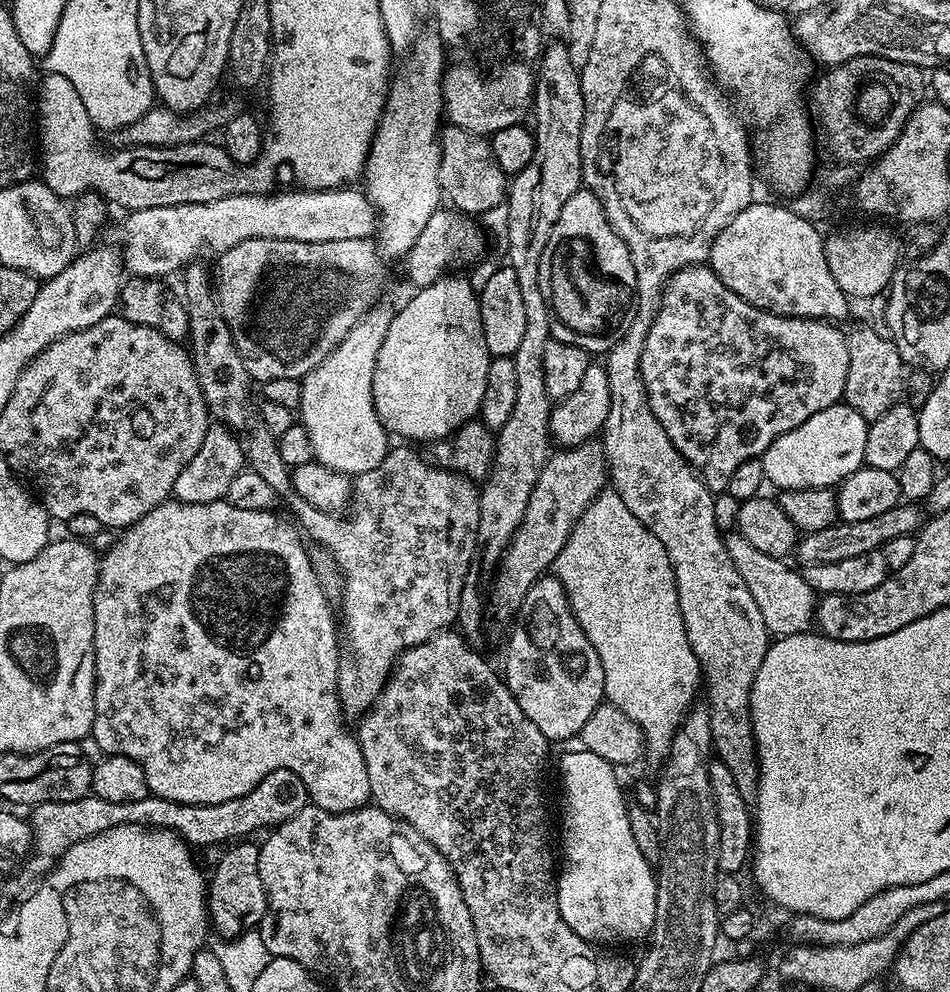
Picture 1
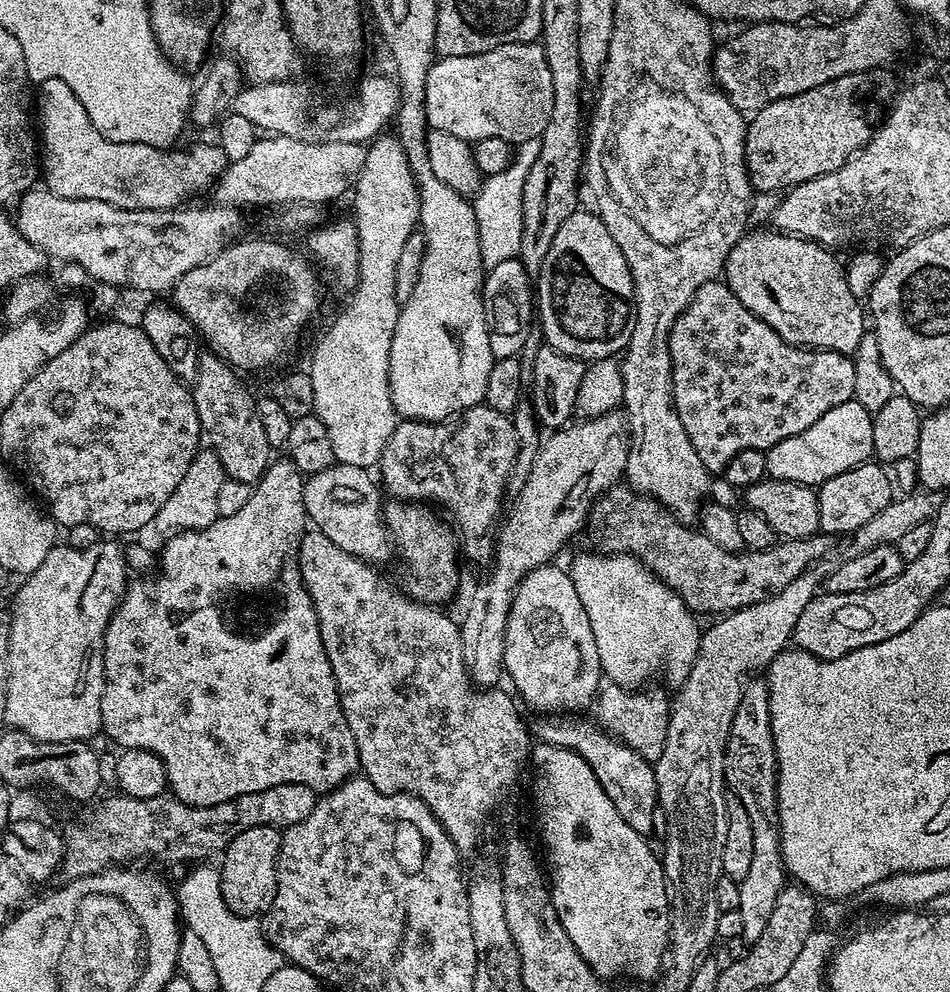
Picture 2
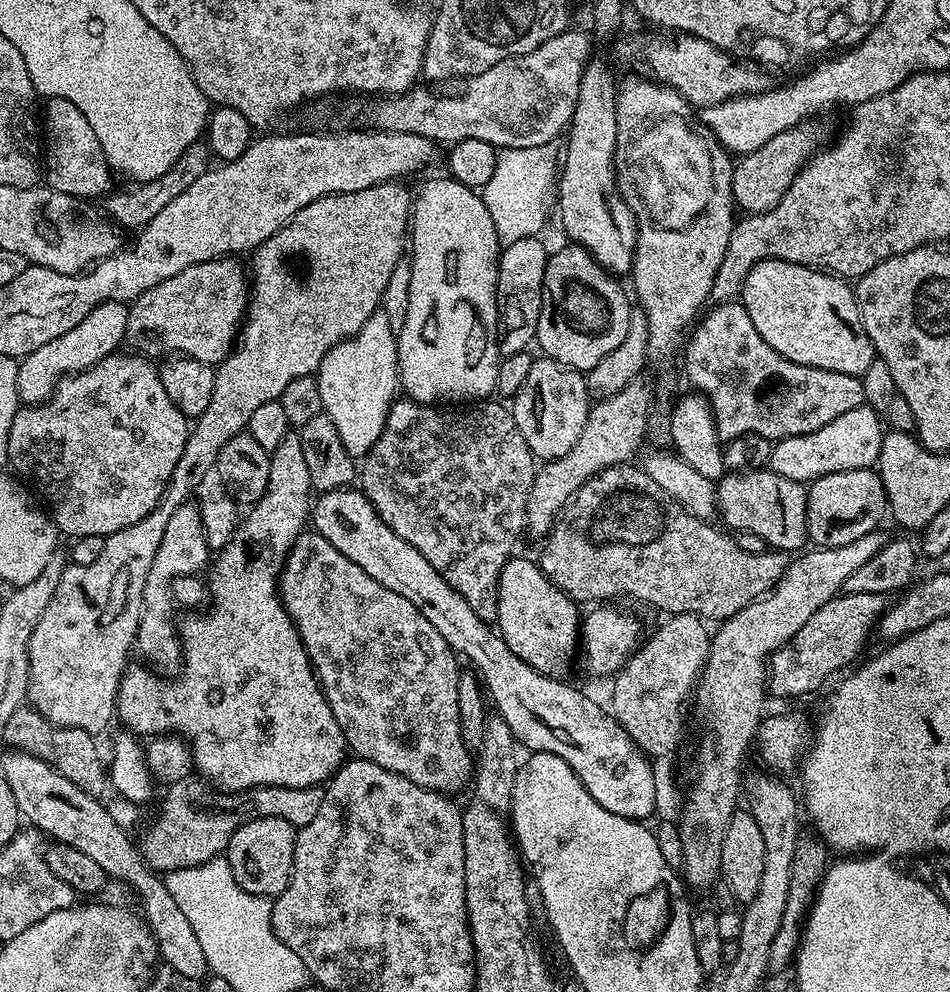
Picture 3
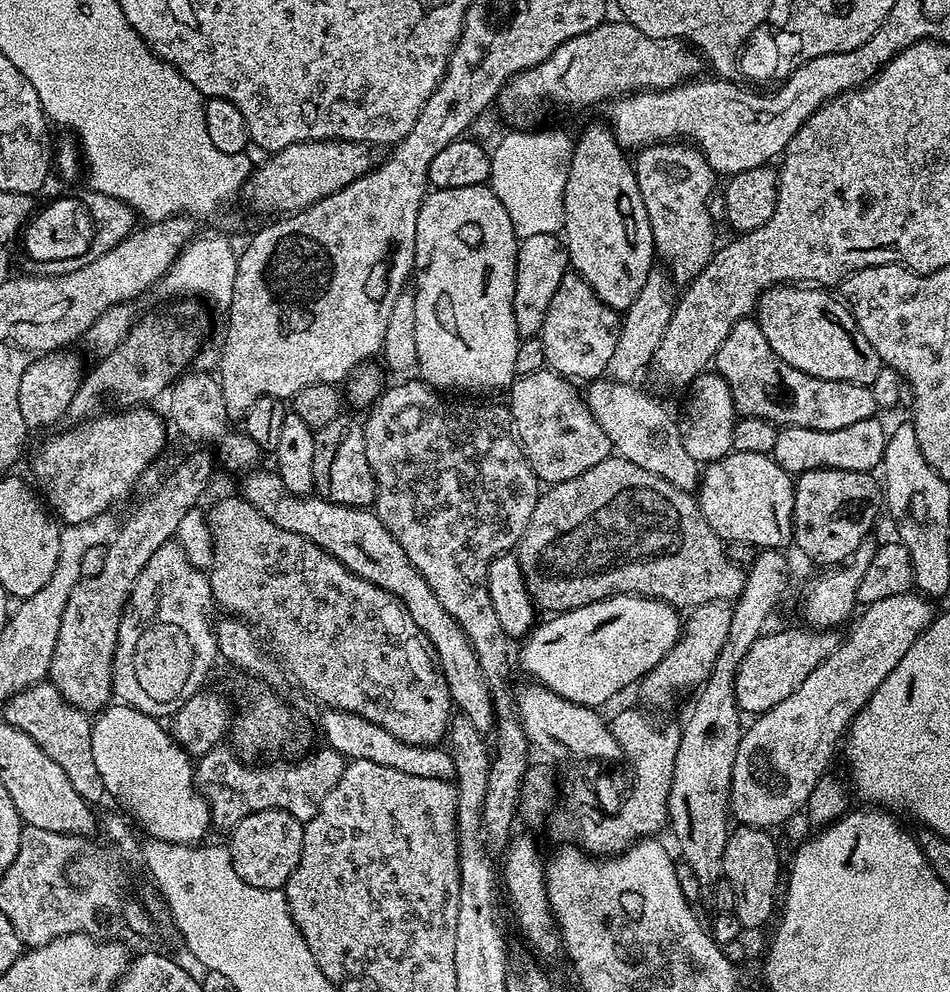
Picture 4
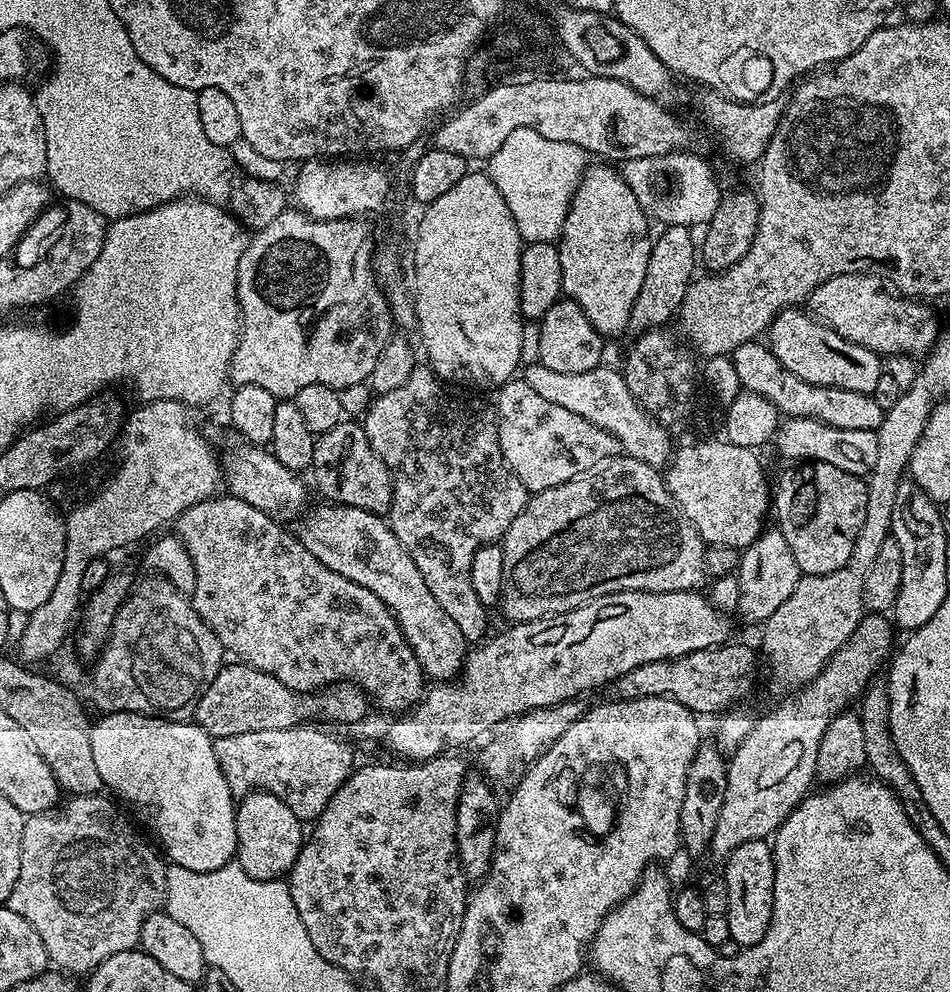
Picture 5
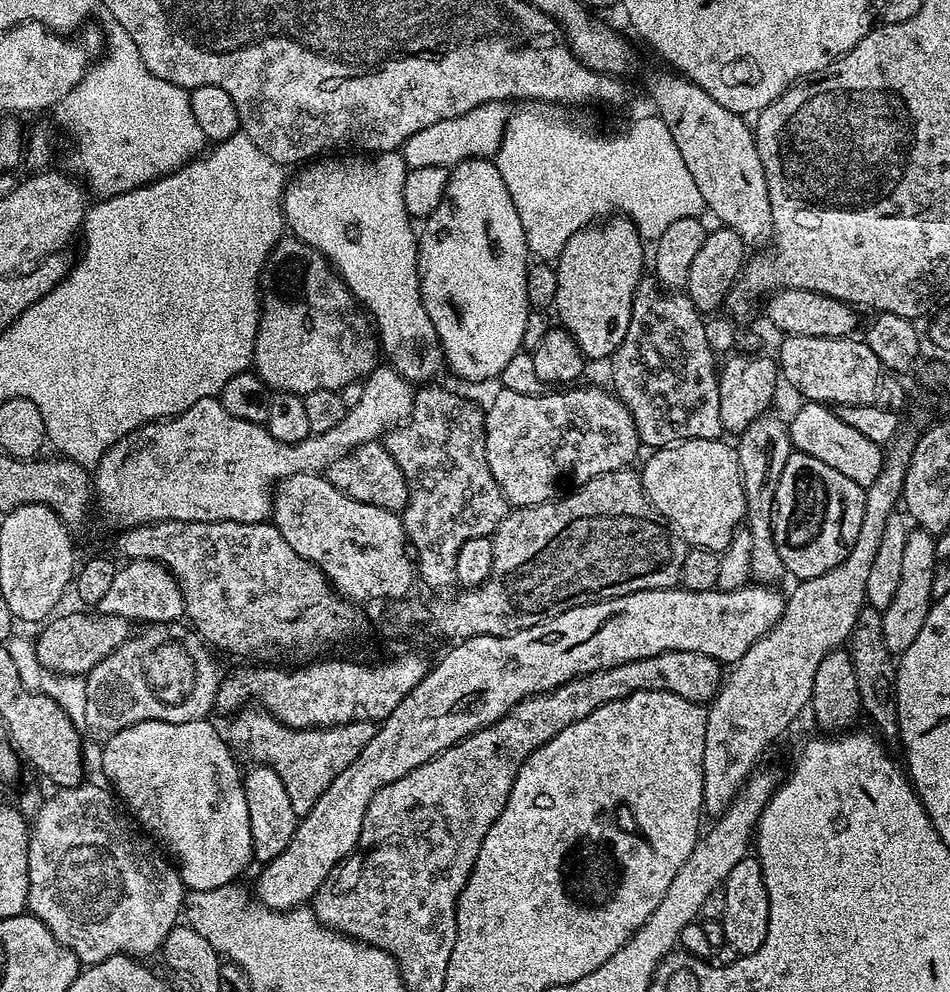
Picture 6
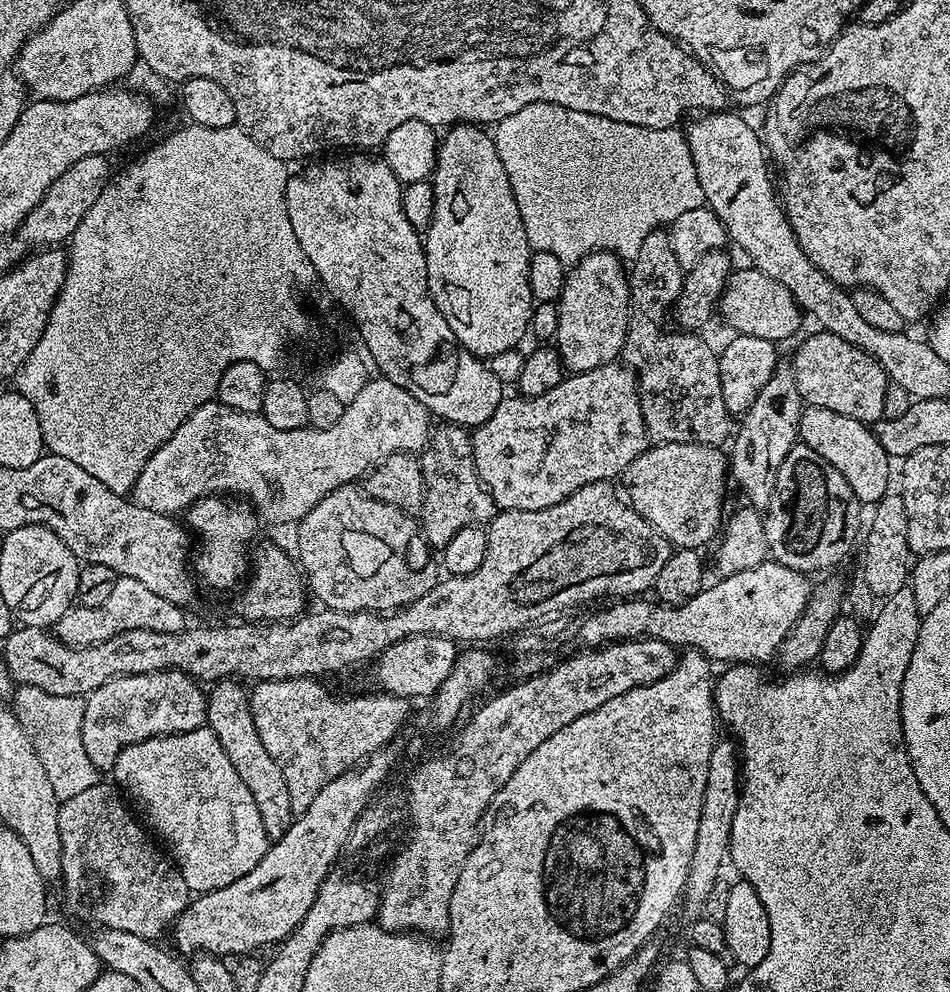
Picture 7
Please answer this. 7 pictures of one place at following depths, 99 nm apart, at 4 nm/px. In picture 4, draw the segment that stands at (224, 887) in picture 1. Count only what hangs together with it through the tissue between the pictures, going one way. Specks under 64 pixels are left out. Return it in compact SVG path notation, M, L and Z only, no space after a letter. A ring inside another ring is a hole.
M262 810L258 814L242 818L242 822L231 829L230 836L232 865L238 878L242 878L242 882L250 886L283 889L290 874L294 874L298 858L302 854L304 824L282 810Z

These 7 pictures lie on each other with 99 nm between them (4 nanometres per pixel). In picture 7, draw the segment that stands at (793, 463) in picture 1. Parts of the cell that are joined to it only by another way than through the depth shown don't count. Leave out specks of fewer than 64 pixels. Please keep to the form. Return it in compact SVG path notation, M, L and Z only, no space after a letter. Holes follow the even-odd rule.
M808 406L800 416L799 439L810 446L810 450L822 454L822 458L826 458L826 462L830 462L830 466L834 466L834 470L838 470L838 474L842 474L846 482L850 482L850 490L854 490L861 505L874 506L888 495L893 461L869 425L854 418L846 418L846 414L834 414L834 410Z

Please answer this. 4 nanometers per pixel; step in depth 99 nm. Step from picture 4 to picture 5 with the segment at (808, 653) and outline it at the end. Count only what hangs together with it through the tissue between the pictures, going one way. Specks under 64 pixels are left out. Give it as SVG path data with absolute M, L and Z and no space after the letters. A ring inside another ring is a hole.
M725 642L715 648L691 652L685 656L679 656L676 660L659 660L658 662L646 662L646 666L634 666L634 670L630 670L630 674L622 674L622 678L618 678L610 685L611 695L617 700L633 700L647 696L670 698L674 702L682 702L682 706L686 706L697 714L703 714L703 712L723 713L735 705L732 704L735 700L750 695L752 687L756 684L757 653L755 651L752 653L744 644L732 643Z

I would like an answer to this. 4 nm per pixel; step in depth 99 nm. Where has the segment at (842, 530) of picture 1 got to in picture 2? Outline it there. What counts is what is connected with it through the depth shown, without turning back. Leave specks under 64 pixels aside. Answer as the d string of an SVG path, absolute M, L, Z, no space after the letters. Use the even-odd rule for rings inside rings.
M621 482L612 488L608 488L598 497L592 505L590 513L590 528L592 524L592 540L599 551L627 552L629 556L636 556L655 574L657 580L661 580L670 590L674 590L682 598L682 602L693 613L716 612L715 614L727 614L738 608L745 608L751 604L757 604L768 599L770 594L781 592L794 578L798 578L803 572L821 563L837 547L837 537L829 534L817 534L807 536L801 540L781 539L773 542L768 549L760 551L741 550L731 552L722 550L718 542L710 542L703 530L697 530L687 523L681 522L672 515L668 509L663 508L654 498L642 496L629 488L627 483Z

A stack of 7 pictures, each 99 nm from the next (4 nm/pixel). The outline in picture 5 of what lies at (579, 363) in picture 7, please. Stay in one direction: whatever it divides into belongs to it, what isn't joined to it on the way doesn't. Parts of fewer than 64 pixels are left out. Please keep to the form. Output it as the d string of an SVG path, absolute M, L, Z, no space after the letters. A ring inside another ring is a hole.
M604 162L585 167L584 177L576 187L576 193L568 207L564 225L558 237L558 247L562 258L563 295L573 300L586 314L590 326L598 330L601 336L611 338L628 328L628 319L634 310L638 290L646 279L646 262L650 262L650 250L653 237L648 236L650 217L638 202L634 190L626 183L623 175L615 167Z

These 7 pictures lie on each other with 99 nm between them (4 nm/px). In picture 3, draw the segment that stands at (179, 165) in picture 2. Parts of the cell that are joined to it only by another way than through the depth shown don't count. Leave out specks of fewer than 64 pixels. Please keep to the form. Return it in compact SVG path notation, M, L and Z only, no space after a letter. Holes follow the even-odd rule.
M57 96L51 97L45 104L48 105L45 108L43 105L42 108L42 156L46 161L47 187L73 198L103 197L113 187L114 173L108 167L108 159L104 157L104 151L100 149L100 143L94 130L90 130L90 122L86 122L86 114L82 114L82 110L78 110L78 106L74 106L74 102L66 102Z

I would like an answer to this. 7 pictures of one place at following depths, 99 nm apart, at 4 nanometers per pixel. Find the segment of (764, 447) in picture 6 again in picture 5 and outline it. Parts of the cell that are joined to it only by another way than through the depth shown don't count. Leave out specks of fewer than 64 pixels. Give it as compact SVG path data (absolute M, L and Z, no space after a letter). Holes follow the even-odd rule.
M775 526L765 527L758 539L750 542L748 548L740 552L740 565L735 570L738 578L738 606L736 612L748 624L763 625L764 621L794 594L794 586L798 586L802 575L798 562L794 562L794 550L790 550L790 542L782 538L780 529Z

